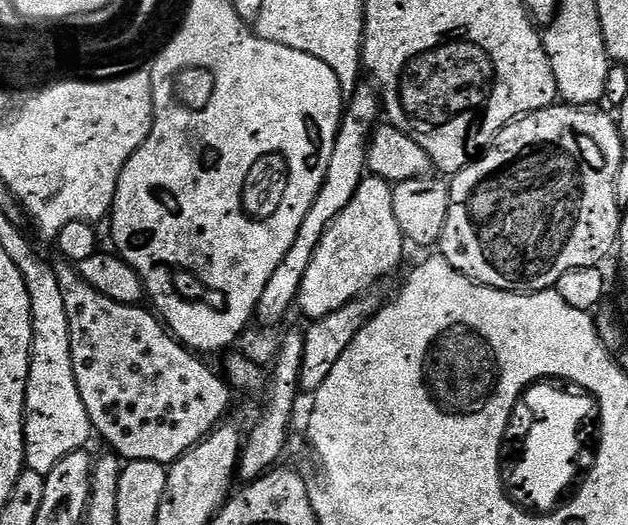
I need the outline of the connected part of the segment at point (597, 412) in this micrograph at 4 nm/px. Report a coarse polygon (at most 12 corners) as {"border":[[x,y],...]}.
{"border":[[540,376],[510,396],[503,494],[560,494],[604,438],[592,386]]}

